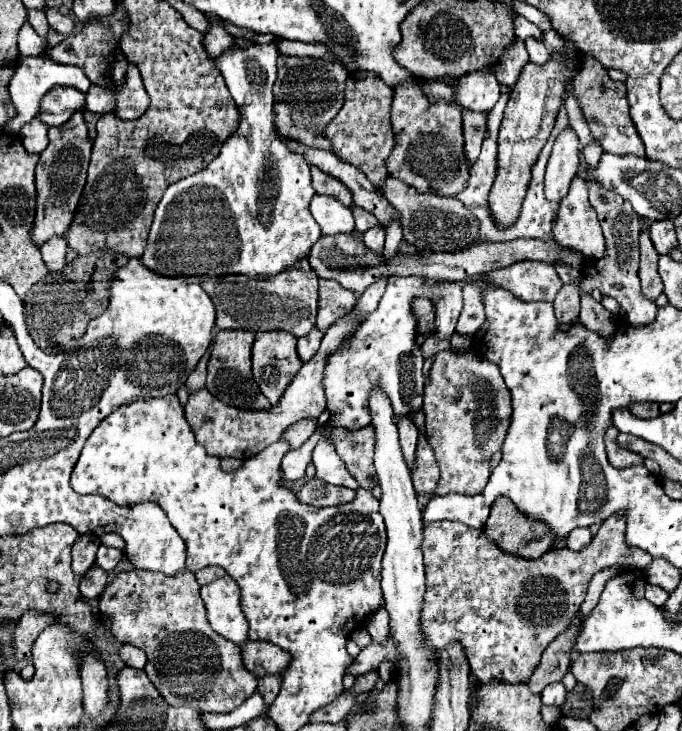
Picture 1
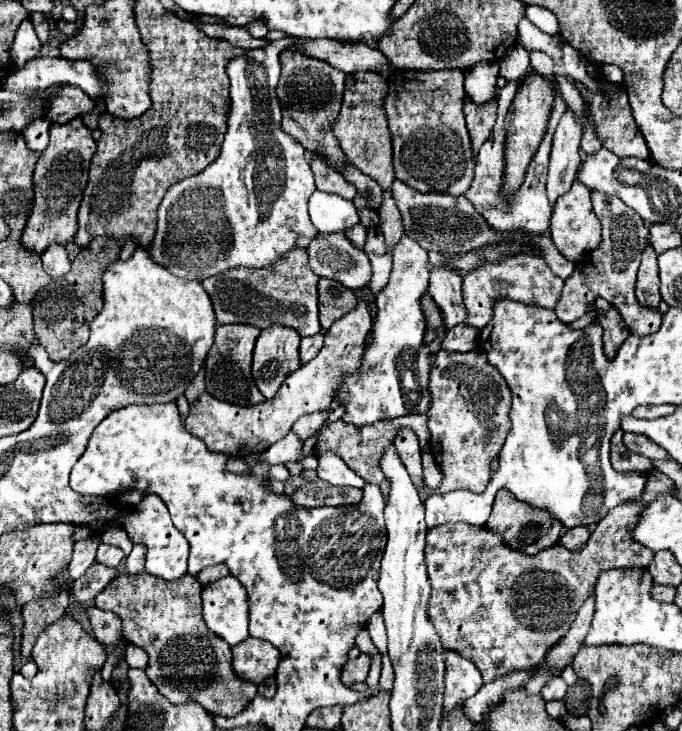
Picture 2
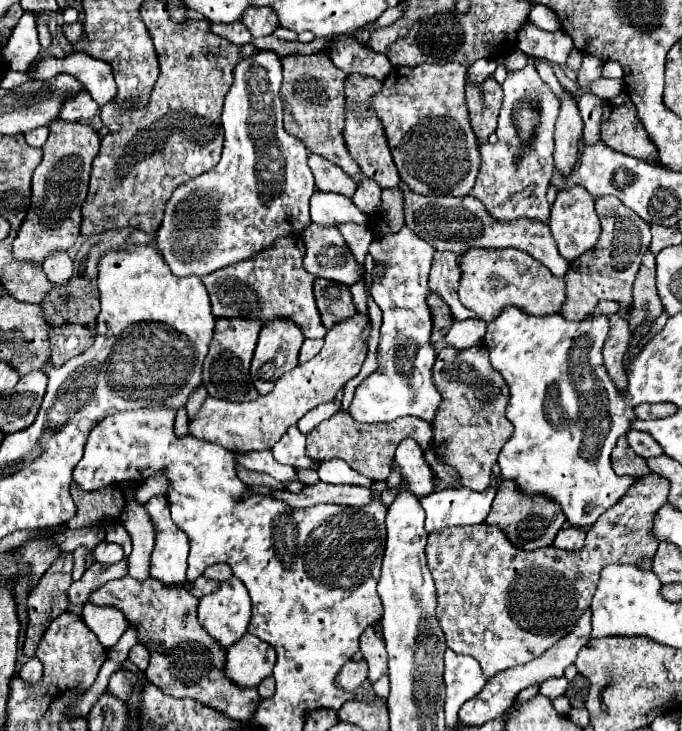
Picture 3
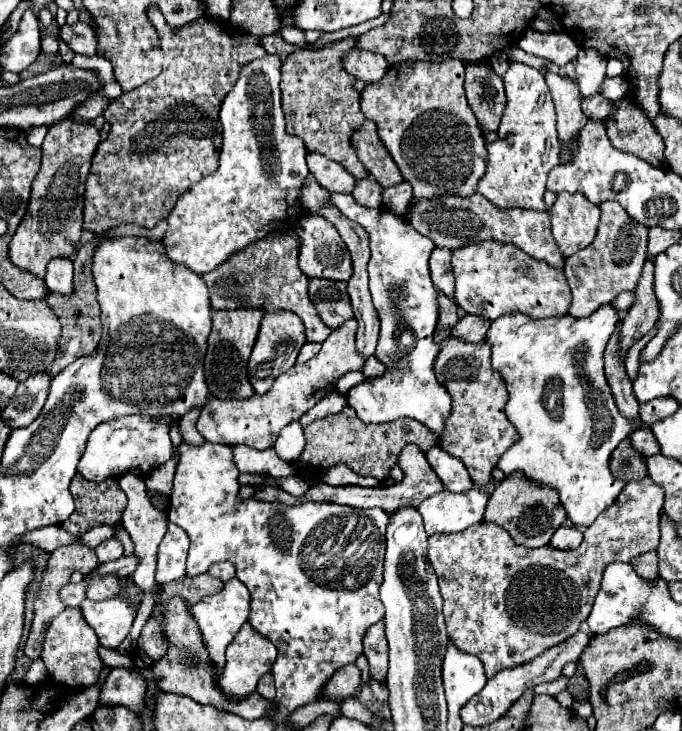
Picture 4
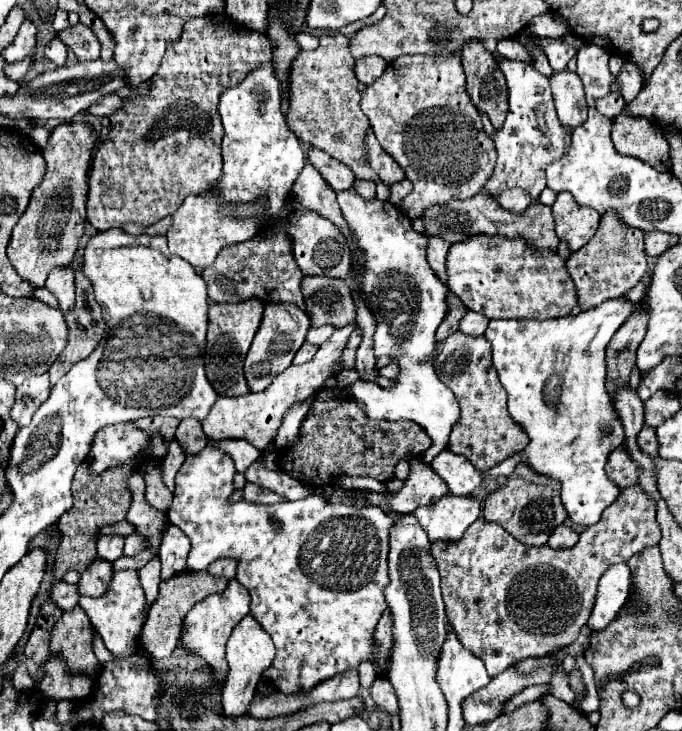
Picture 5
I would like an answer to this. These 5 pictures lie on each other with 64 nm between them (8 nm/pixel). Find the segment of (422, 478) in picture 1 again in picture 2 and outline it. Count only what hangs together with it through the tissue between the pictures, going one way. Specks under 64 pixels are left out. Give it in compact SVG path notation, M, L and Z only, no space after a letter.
M424 452L422 454L422 464L424 464L424 482L428 488L436 490L440 486L440 480L442 480L442 472L438 468L438 464L432 460L432 454L430 452Z

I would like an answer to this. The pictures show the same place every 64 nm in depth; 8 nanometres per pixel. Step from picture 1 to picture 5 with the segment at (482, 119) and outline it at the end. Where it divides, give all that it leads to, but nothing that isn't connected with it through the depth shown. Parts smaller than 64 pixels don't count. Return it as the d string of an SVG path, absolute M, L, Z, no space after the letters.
M468 40L468 44L464 44L464 48L460 50L462 56L462 66L466 72L466 90L472 98L472 102L476 104L478 110L486 112L490 116L490 122L496 130L500 130L500 124L504 124L506 114L508 114L508 86L504 80L504 72L498 66L496 58L492 52L488 52L484 48L484 44L480 44L480 40Z

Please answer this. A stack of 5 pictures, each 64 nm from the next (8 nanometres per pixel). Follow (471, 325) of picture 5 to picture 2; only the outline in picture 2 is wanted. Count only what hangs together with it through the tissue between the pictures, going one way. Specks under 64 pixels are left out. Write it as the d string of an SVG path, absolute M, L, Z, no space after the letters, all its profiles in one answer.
M458 324L456 328L450 328L444 336L442 348L450 350L450 352L468 352L476 346L476 338L478 338L480 328L472 328L470 324Z

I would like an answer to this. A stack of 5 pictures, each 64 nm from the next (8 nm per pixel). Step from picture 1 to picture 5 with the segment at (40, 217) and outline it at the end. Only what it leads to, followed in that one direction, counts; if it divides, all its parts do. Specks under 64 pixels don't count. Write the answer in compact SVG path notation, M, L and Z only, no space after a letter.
M86 122L60 124L52 130L48 146L42 150L46 160L46 174L40 186L32 192L30 204L18 224L14 226L8 258L22 280L34 288L44 286L48 272L56 266L72 266L78 242L84 234L86 200L88 200L88 166L96 132Z

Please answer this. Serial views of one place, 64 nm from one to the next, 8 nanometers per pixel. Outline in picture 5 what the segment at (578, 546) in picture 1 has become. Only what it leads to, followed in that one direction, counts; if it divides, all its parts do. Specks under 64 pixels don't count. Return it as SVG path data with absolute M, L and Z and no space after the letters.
M560 524L548 538L548 546L552 548L572 548L576 542L578 542L578 532L574 532L564 524Z

